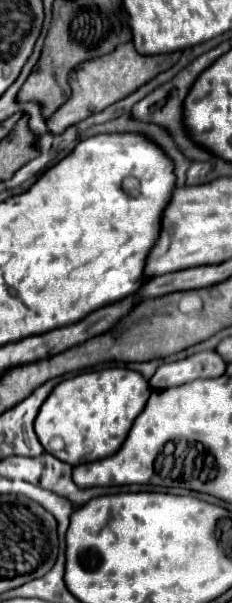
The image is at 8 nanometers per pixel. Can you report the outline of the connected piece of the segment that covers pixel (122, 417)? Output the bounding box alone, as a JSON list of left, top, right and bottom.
[34,369,150,467]

